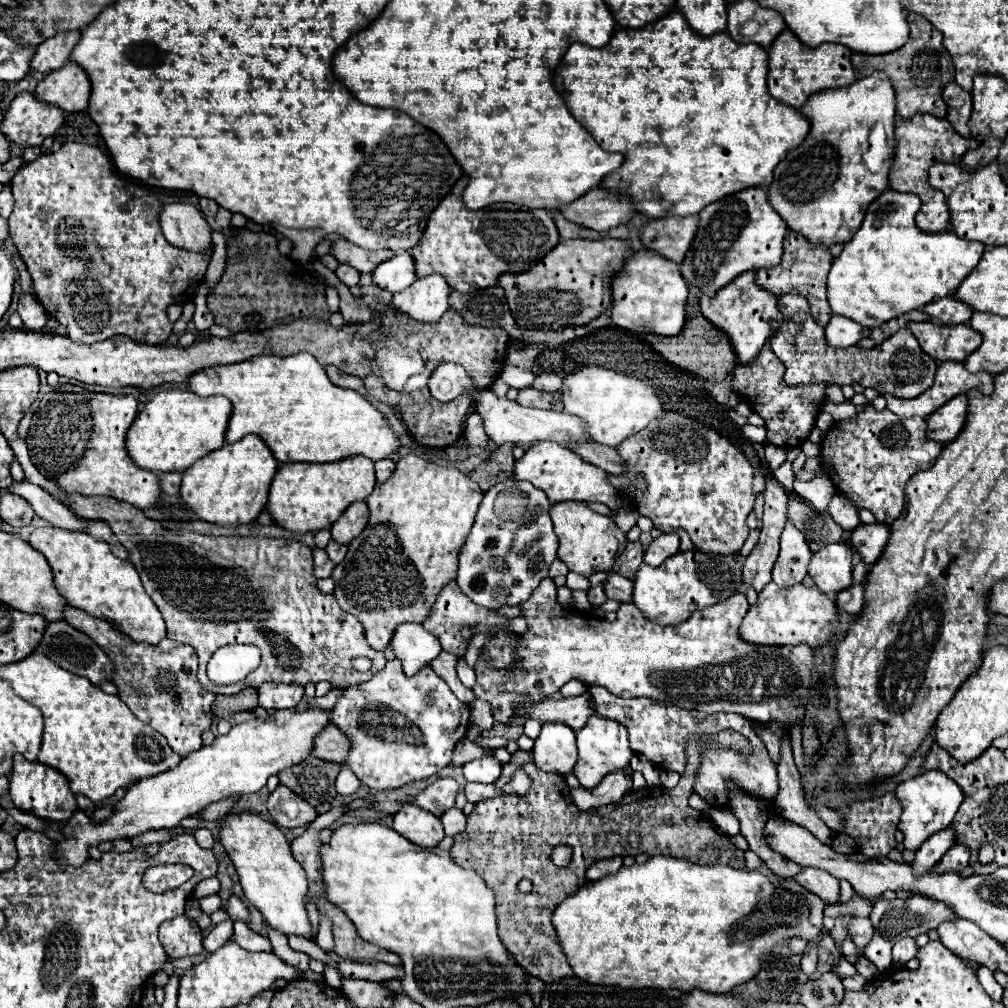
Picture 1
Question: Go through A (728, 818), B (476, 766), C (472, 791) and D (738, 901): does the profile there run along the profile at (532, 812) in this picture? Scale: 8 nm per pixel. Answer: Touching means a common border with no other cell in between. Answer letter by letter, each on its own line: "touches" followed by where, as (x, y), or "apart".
A: touches (716, 827)
B: touches (500, 774)
C: touches (491, 798)
D: touches (555, 930)

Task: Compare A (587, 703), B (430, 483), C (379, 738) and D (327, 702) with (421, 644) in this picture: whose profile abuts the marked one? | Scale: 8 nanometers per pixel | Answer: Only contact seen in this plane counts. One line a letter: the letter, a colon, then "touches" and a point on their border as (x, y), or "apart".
A: apart
B: touches (402, 623)
C: touches (405, 673)
D: apart

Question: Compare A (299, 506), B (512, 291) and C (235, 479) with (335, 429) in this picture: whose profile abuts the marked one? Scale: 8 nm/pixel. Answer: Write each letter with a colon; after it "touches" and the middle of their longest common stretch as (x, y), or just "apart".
A: touches (328, 462)
B: apart
C: touches (262, 440)

